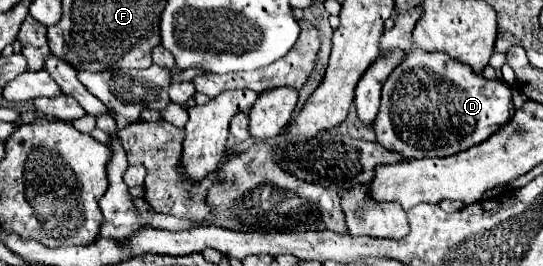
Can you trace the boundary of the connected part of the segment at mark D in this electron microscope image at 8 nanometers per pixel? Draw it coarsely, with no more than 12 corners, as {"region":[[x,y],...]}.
{"region":[[412,50],[384,82],[376,140],[452,156],[516,108],[442,52]]}

